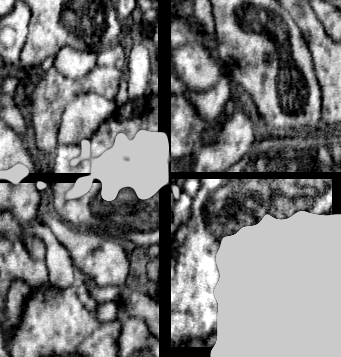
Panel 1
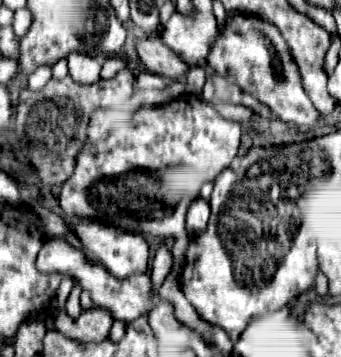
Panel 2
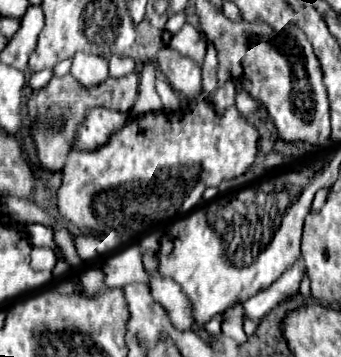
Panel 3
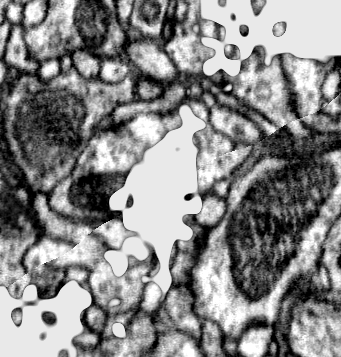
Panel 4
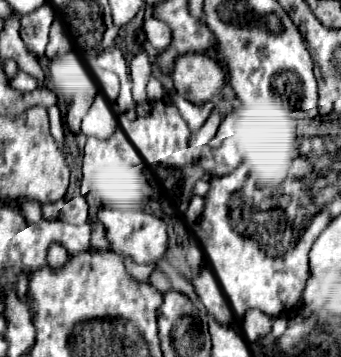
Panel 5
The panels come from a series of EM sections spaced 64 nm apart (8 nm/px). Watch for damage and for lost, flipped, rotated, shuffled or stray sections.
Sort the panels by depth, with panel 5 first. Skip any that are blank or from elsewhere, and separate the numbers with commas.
5, 1, 3, 2, 4

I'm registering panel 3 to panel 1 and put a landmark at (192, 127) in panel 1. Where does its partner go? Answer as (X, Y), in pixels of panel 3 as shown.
(200, 134)

